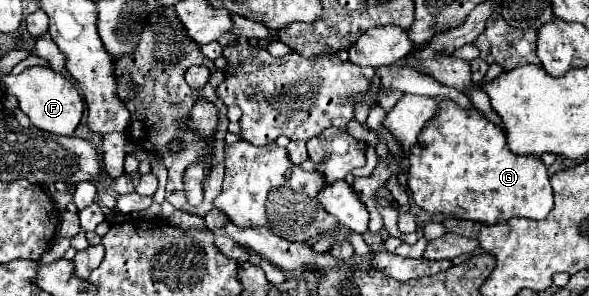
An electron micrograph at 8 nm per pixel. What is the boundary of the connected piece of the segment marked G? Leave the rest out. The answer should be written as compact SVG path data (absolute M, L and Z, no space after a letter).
M442 100L438 104L434 118L420 130L420 136L412 146L408 162L410 162L408 188L412 192L412 198L422 210L430 214L444 214L484 224L498 224L514 216L542 220L550 214L554 204L544 162L534 156L512 154L508 150L504 132L496 124L486 120L478 110L474 112L458 108L452 100Z

